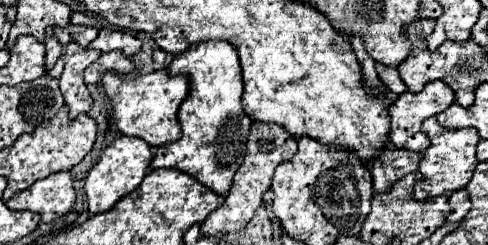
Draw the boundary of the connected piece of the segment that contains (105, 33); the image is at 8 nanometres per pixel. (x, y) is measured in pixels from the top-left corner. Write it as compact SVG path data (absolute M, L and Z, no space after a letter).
M102 28L98 38L94 42L90 42L88 48L96 48L100 52L112 52L112 50L120 50L126 56L132 56L136 52L140 52L142 48L142 40L136 38L134 34L126 32L126 30L114 30L114 28Z

